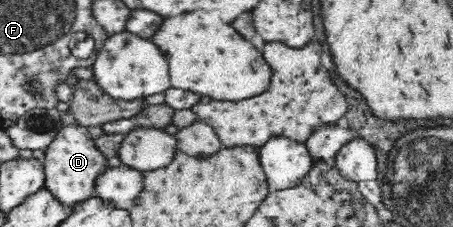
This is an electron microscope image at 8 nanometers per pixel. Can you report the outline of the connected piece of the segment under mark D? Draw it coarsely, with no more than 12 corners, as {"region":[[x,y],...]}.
{"region":[[87,127],[45,150],[45,188],[66,205],[97,197],[110,169]]}

